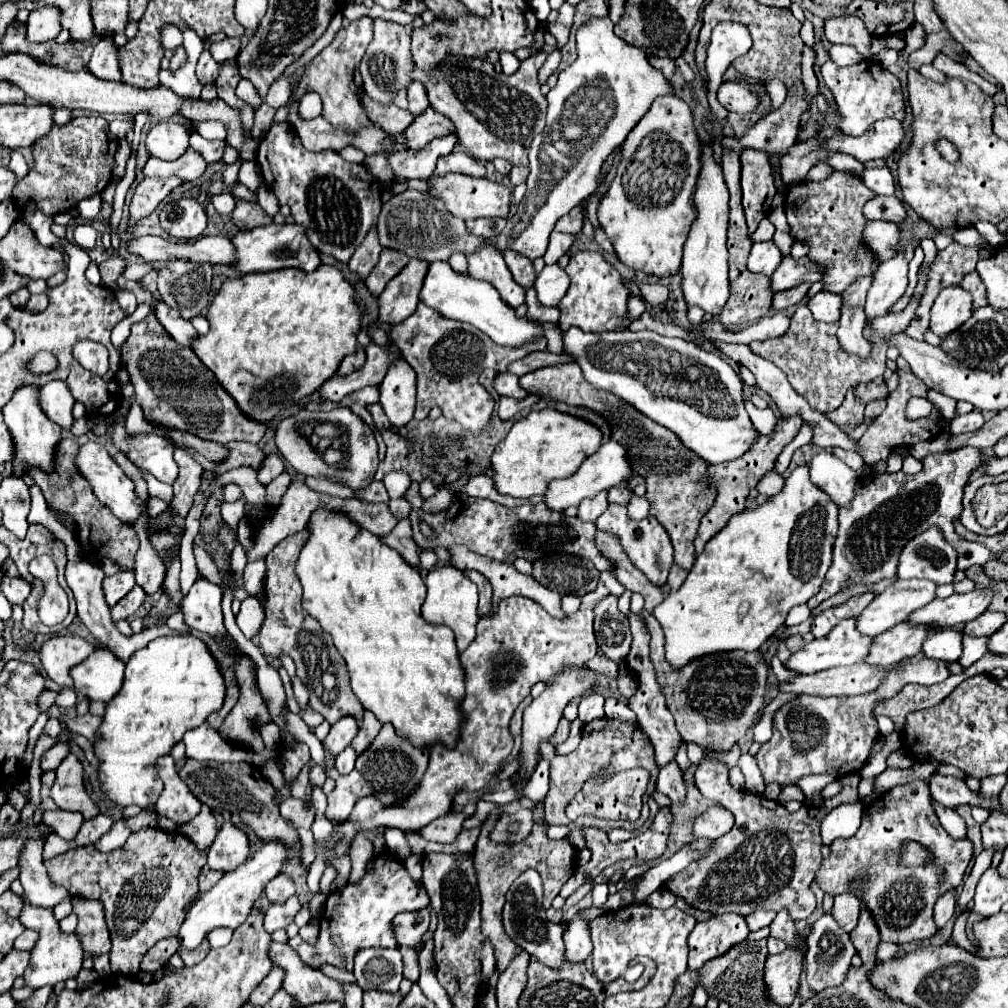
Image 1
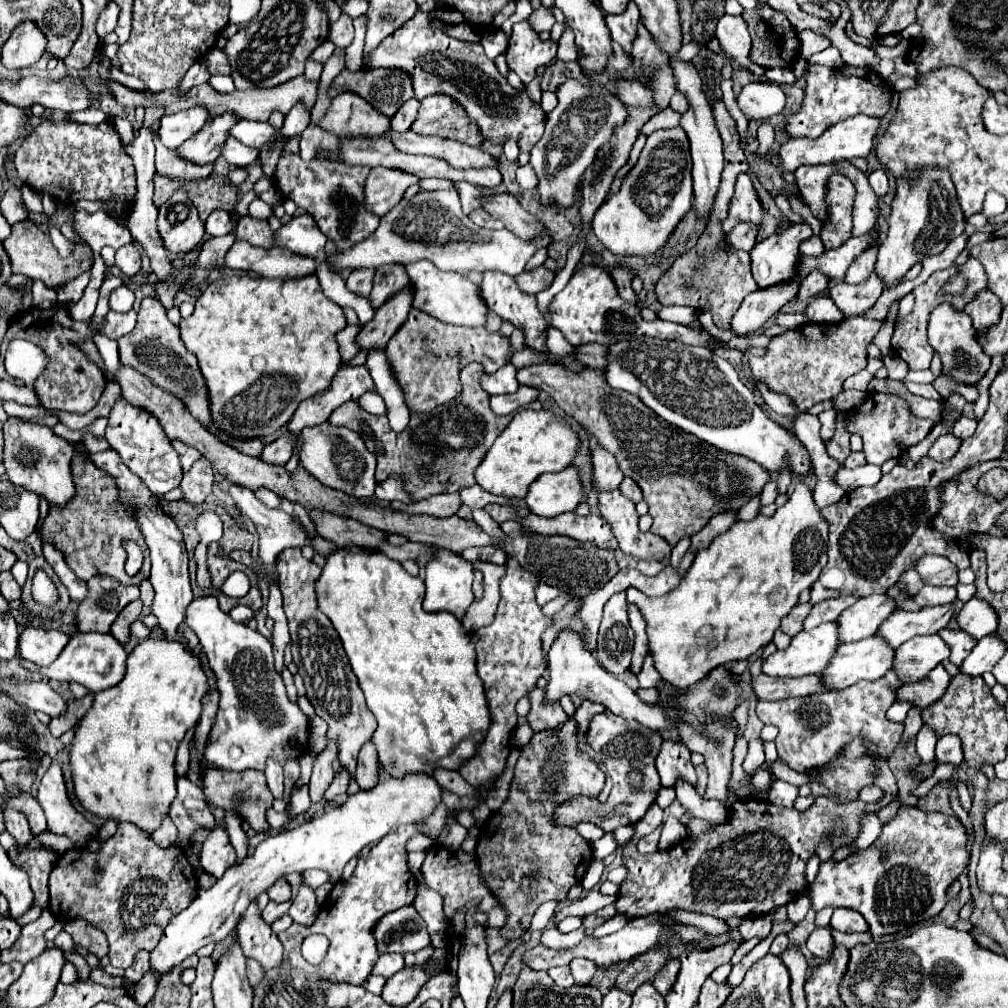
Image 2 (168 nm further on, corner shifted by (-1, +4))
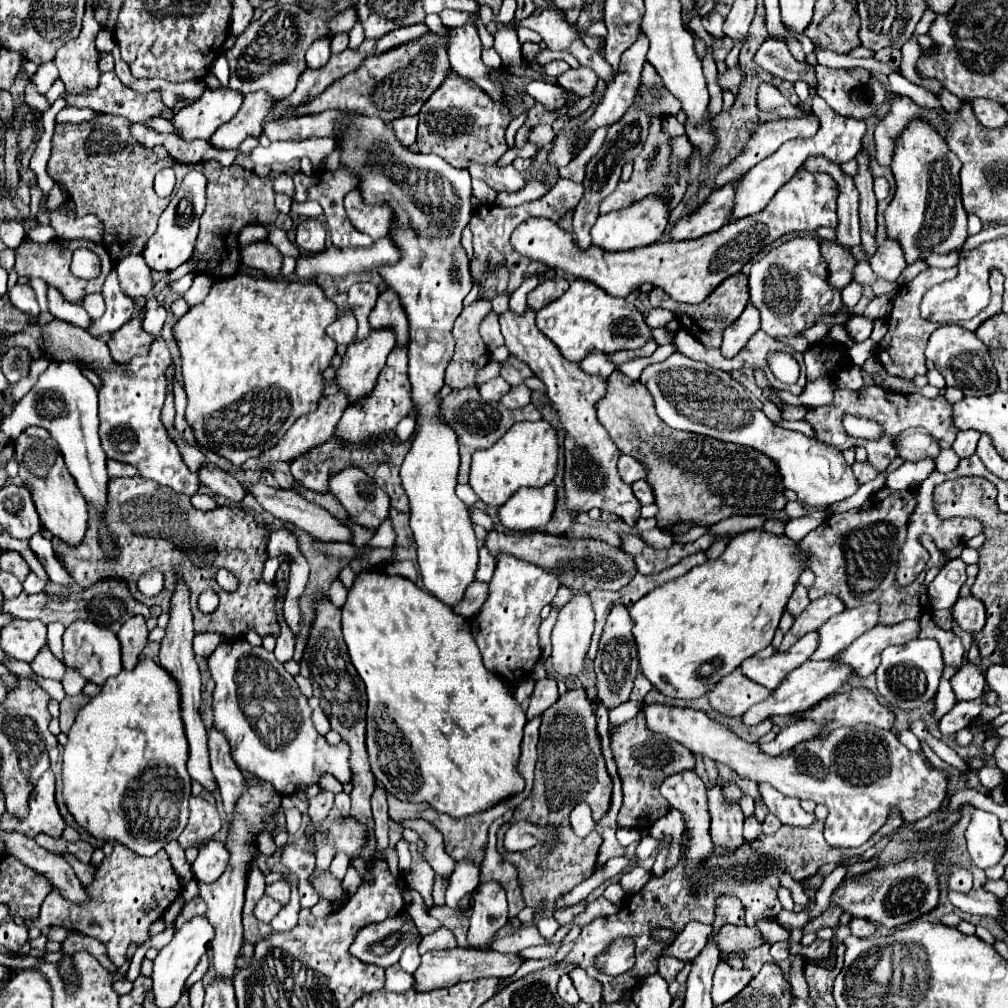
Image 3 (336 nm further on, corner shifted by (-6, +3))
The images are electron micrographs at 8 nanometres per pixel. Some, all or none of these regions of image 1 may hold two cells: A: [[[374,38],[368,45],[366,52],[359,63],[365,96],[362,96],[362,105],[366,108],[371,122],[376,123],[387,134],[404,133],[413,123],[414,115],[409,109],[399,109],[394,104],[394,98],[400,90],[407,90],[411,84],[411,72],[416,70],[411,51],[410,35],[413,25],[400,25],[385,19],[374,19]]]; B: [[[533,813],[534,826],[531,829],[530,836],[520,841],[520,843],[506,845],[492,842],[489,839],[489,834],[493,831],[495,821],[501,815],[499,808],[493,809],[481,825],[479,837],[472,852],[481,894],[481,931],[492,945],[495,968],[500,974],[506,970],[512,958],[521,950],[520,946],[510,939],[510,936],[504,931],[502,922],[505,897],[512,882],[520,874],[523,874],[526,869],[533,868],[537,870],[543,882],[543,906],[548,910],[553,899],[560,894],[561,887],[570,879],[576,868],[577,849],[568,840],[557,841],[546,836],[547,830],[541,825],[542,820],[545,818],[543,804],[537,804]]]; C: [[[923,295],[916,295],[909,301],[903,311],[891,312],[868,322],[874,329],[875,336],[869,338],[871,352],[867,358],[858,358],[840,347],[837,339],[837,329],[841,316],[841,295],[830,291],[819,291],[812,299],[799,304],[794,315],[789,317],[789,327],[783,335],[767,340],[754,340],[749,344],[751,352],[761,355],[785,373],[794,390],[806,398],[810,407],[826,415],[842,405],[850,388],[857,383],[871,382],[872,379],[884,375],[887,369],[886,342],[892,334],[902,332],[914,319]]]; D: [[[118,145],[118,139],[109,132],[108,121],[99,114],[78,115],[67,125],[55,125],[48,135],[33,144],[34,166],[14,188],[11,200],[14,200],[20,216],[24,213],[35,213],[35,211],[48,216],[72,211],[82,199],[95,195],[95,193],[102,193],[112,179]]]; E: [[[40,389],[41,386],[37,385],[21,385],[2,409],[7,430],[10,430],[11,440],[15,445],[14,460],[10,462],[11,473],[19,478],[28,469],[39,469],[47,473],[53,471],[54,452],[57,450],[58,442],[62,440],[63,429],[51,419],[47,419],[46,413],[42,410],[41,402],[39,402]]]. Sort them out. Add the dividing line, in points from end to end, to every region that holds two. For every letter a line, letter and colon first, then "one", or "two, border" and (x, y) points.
A: two, border (365, 95), (367, 94), (373, 100), (386, 107), (390, 104), (392, 105)
B: one
C: two, border (806, 301), (806, 306), (816, 320), (838, 323)
D: one
E: one

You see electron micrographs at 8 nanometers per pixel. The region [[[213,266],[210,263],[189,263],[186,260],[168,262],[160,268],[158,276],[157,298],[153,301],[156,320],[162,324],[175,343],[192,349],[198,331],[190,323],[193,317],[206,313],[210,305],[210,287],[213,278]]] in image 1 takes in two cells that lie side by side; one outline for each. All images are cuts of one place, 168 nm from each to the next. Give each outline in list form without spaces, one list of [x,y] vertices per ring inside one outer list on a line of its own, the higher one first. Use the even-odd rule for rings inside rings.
[[[168,262],[157,275],[157,297],[179,311],[184,320],[191,321],[193,317],[206,313],[210,305],[212,271],[210,263]]]
[[[159,297],[153,301],[153,304],[153,312],[156,320],[162,324],[167,334],[170,334],[170,338],[174,339],[174,342],[182,345],[182,347],[192,349],[195,338],[199,336],[198,331],[194,329],[192,323],[184,320],[179,315],[179,311],[167,306]]]

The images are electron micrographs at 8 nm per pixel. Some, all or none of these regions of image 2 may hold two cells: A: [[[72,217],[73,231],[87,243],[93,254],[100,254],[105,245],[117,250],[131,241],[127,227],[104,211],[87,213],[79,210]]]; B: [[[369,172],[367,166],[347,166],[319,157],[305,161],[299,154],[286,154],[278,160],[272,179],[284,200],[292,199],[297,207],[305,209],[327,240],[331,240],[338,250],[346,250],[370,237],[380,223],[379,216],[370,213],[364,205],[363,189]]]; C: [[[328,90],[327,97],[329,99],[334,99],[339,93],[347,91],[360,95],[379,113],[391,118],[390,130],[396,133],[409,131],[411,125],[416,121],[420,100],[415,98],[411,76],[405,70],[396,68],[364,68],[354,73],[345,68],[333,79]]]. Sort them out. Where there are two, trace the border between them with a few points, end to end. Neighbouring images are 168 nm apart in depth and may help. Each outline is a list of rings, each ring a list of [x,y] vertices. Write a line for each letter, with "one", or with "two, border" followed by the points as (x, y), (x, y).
A: one
B: one
C: two, border (414, 98), (408, 99), (394, 113), (392, 118)

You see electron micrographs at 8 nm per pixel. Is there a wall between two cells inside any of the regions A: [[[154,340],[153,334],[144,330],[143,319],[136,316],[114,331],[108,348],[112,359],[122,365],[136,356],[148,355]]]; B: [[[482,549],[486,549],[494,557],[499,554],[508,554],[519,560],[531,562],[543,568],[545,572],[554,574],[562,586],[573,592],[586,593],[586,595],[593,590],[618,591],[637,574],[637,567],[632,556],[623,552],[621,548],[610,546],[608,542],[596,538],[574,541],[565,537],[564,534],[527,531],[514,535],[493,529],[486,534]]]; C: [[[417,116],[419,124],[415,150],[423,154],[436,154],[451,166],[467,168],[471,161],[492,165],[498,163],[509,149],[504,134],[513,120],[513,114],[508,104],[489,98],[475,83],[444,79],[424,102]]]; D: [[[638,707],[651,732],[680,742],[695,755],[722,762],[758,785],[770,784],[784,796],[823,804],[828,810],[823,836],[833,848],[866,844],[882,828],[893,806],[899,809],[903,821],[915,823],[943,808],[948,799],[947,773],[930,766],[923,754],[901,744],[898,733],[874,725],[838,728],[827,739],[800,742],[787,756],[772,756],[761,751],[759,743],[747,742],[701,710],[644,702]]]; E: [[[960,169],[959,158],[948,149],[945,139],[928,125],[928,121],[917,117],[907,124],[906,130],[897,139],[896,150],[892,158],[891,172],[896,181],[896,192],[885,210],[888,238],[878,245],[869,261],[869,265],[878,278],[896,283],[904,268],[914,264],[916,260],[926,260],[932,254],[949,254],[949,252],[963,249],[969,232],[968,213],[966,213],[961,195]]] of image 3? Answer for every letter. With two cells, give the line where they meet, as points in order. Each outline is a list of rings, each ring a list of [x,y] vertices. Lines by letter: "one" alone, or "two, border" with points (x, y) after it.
A: one
B: one
C: one
D: one
E: two, border (887, 240), (890, 239), (899, 246), (907, 265)

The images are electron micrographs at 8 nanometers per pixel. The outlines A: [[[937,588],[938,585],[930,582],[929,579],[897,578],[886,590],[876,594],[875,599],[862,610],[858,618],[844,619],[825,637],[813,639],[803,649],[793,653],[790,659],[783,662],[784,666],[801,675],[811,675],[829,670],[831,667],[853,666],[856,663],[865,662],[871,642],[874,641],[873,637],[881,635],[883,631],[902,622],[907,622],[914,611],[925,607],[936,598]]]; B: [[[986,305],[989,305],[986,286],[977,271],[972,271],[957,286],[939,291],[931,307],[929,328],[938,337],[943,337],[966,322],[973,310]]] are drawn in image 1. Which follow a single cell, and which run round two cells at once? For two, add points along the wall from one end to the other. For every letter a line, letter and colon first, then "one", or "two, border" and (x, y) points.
A: two, border (857, 618), (856, 627), (863, 634), (872, 638)
B: two, border (959, 285), (970, 293), (972, 310)

